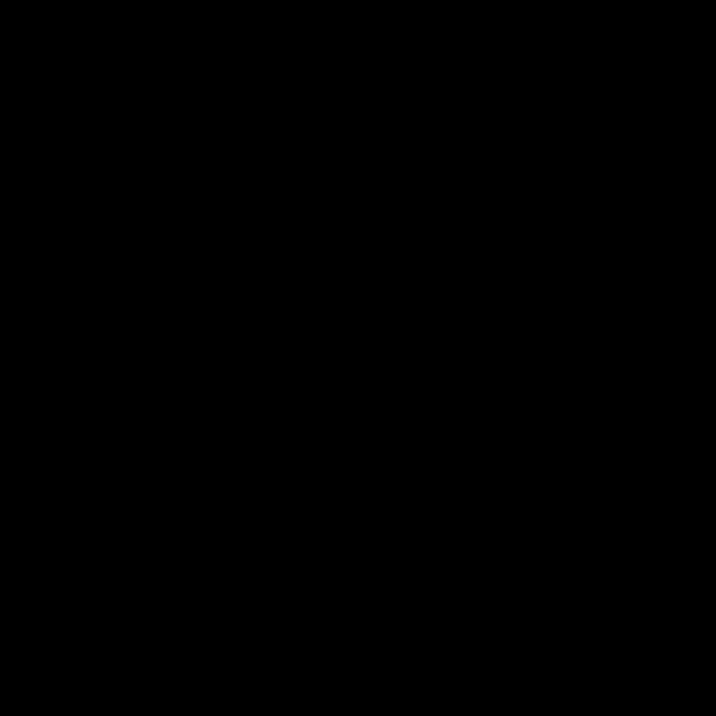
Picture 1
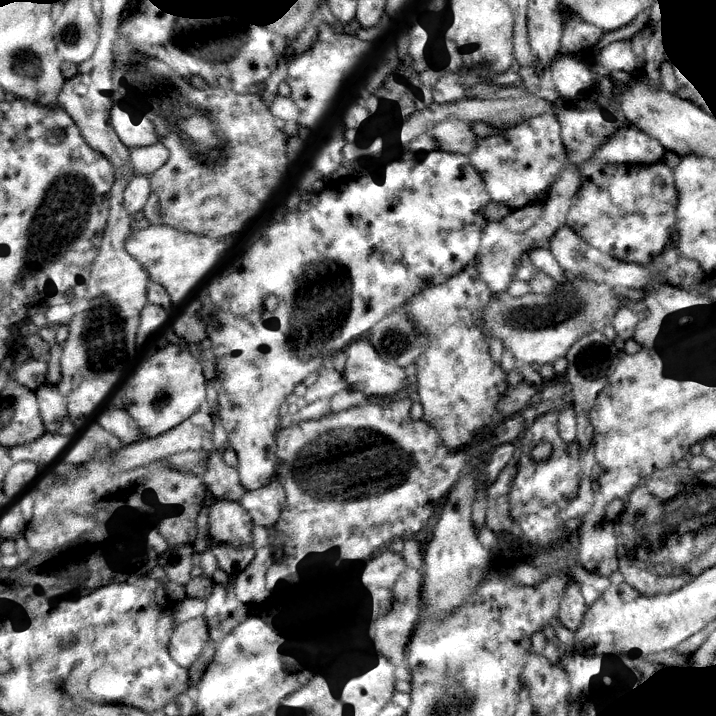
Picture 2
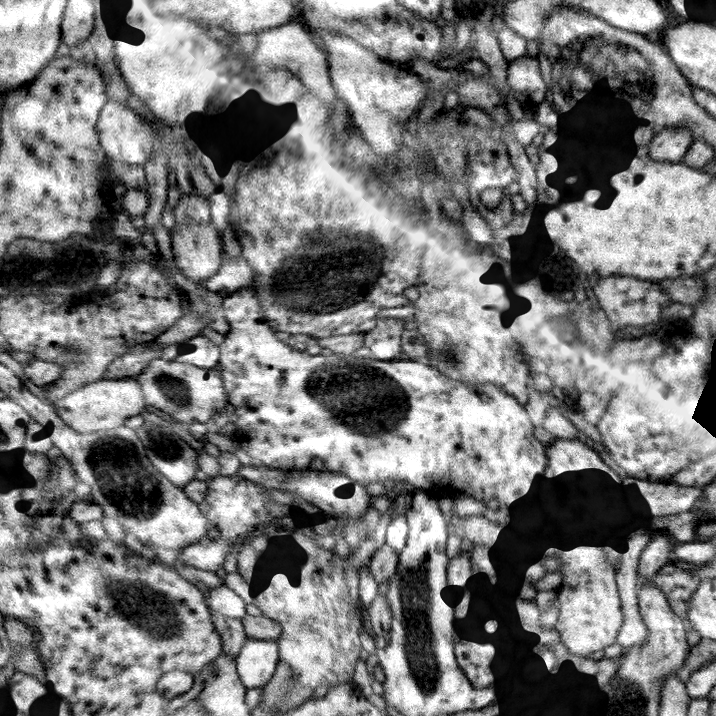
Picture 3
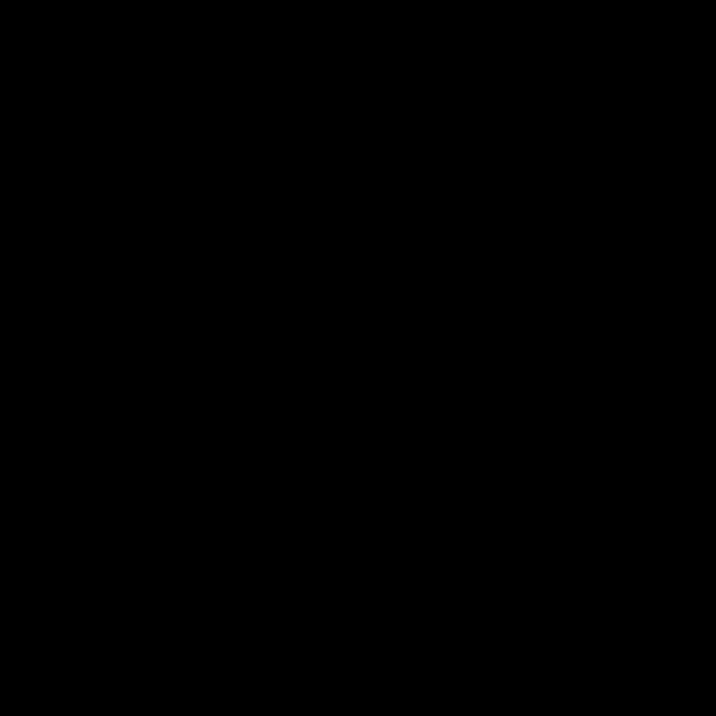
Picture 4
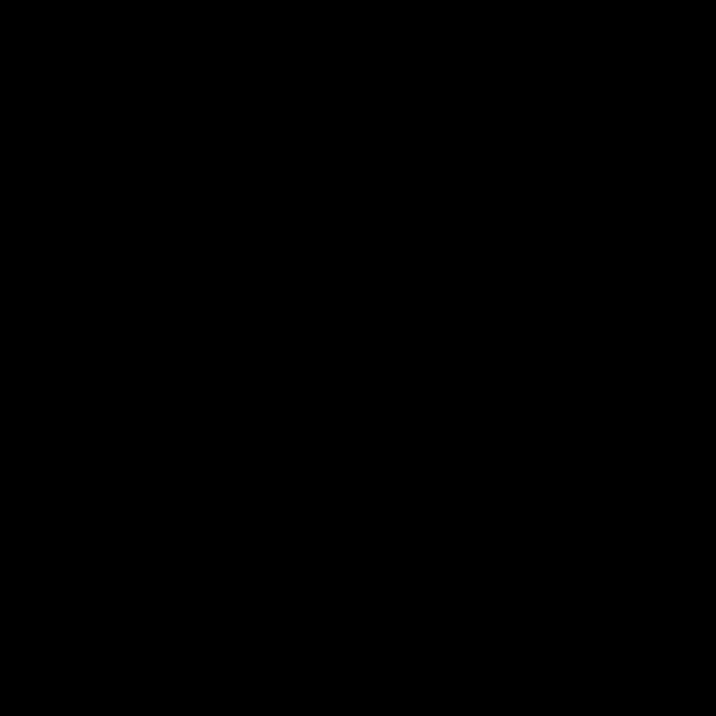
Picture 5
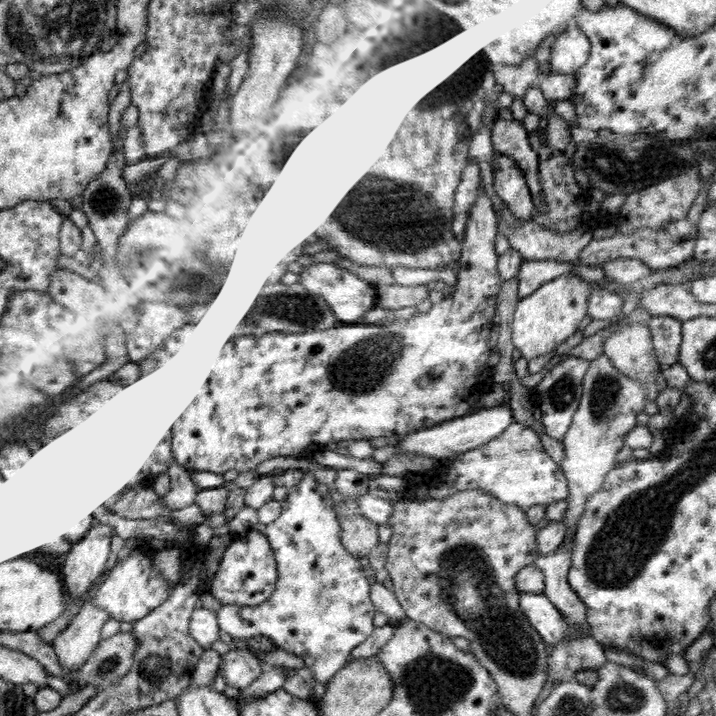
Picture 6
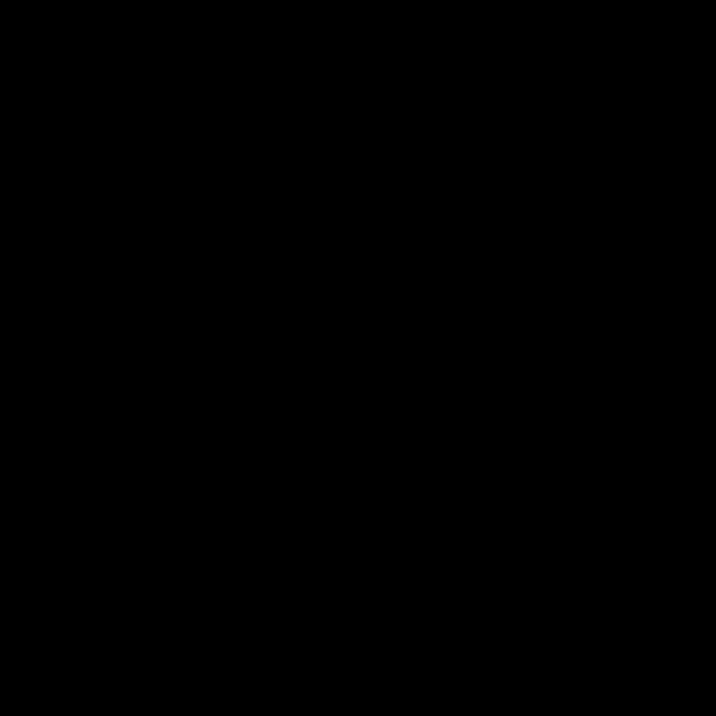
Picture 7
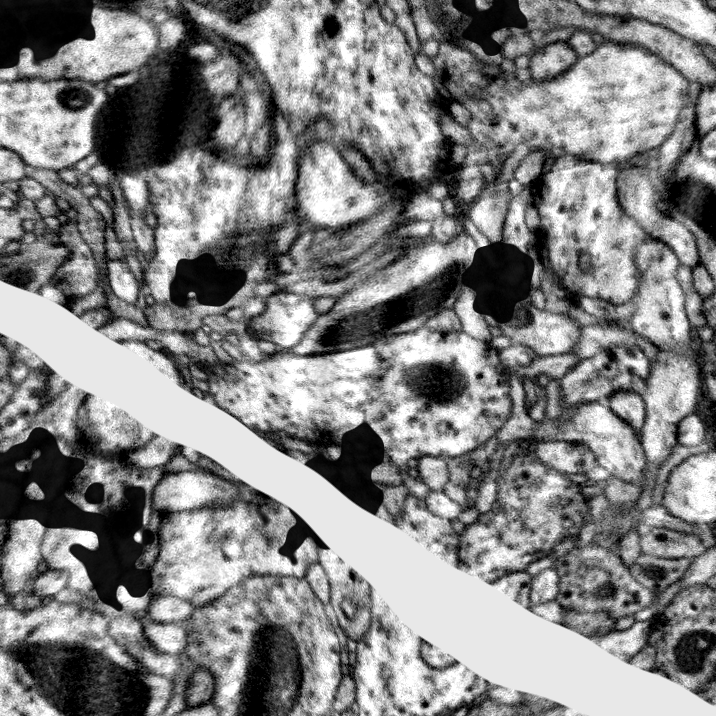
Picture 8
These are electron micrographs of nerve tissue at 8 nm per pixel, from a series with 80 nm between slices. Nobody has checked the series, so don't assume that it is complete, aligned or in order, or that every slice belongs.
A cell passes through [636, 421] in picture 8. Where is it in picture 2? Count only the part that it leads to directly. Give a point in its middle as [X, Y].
[571, 77]

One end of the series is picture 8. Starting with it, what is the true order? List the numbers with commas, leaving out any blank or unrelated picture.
8, 6, 2, 3

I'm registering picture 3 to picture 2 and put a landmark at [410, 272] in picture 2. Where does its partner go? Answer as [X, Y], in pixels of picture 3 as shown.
[462, 388]

